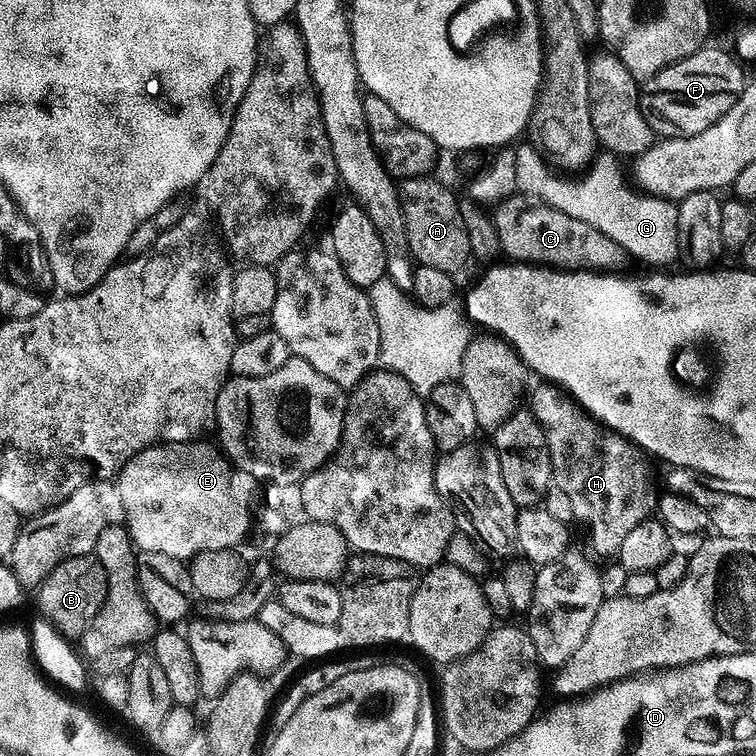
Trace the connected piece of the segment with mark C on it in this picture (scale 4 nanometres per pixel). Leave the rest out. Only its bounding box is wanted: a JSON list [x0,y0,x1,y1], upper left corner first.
[490,196,626,270]

